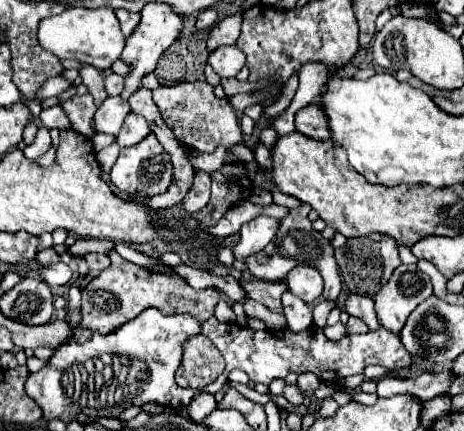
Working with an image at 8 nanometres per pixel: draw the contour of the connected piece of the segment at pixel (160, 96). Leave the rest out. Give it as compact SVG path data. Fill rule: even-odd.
M181 82L175 86L159 86L153 90L153 100L165 124L189 150L213 152L217 146L233 146L243 140L239 118L229 100L217 98L213 86L207 82Z

